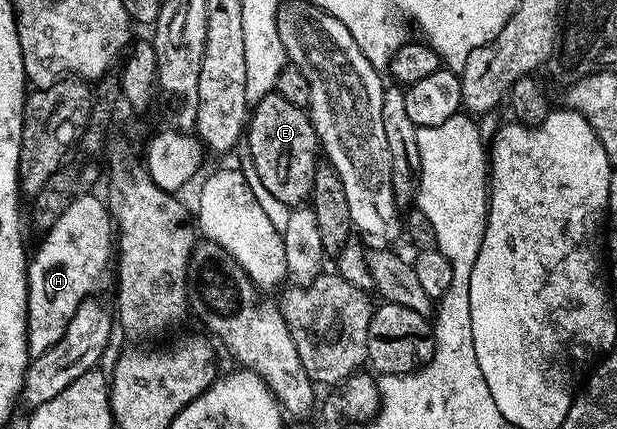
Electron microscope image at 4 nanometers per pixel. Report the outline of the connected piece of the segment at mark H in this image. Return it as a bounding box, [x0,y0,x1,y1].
[28,193,114,356]

